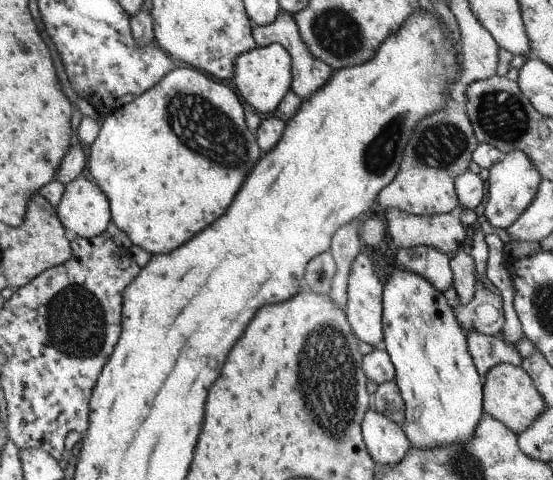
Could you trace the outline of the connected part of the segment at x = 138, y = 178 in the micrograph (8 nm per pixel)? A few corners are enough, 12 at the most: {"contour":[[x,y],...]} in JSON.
{"contour":[[173,67],[103,116],[87,172],[167,254],[259,158],[231,88]]}

